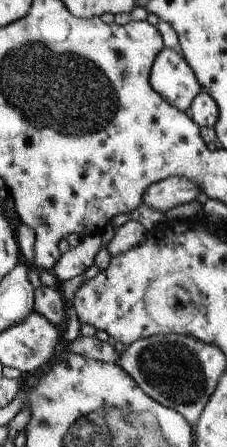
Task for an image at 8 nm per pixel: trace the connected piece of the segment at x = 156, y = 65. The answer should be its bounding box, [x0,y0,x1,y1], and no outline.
[150,47,201,112]

